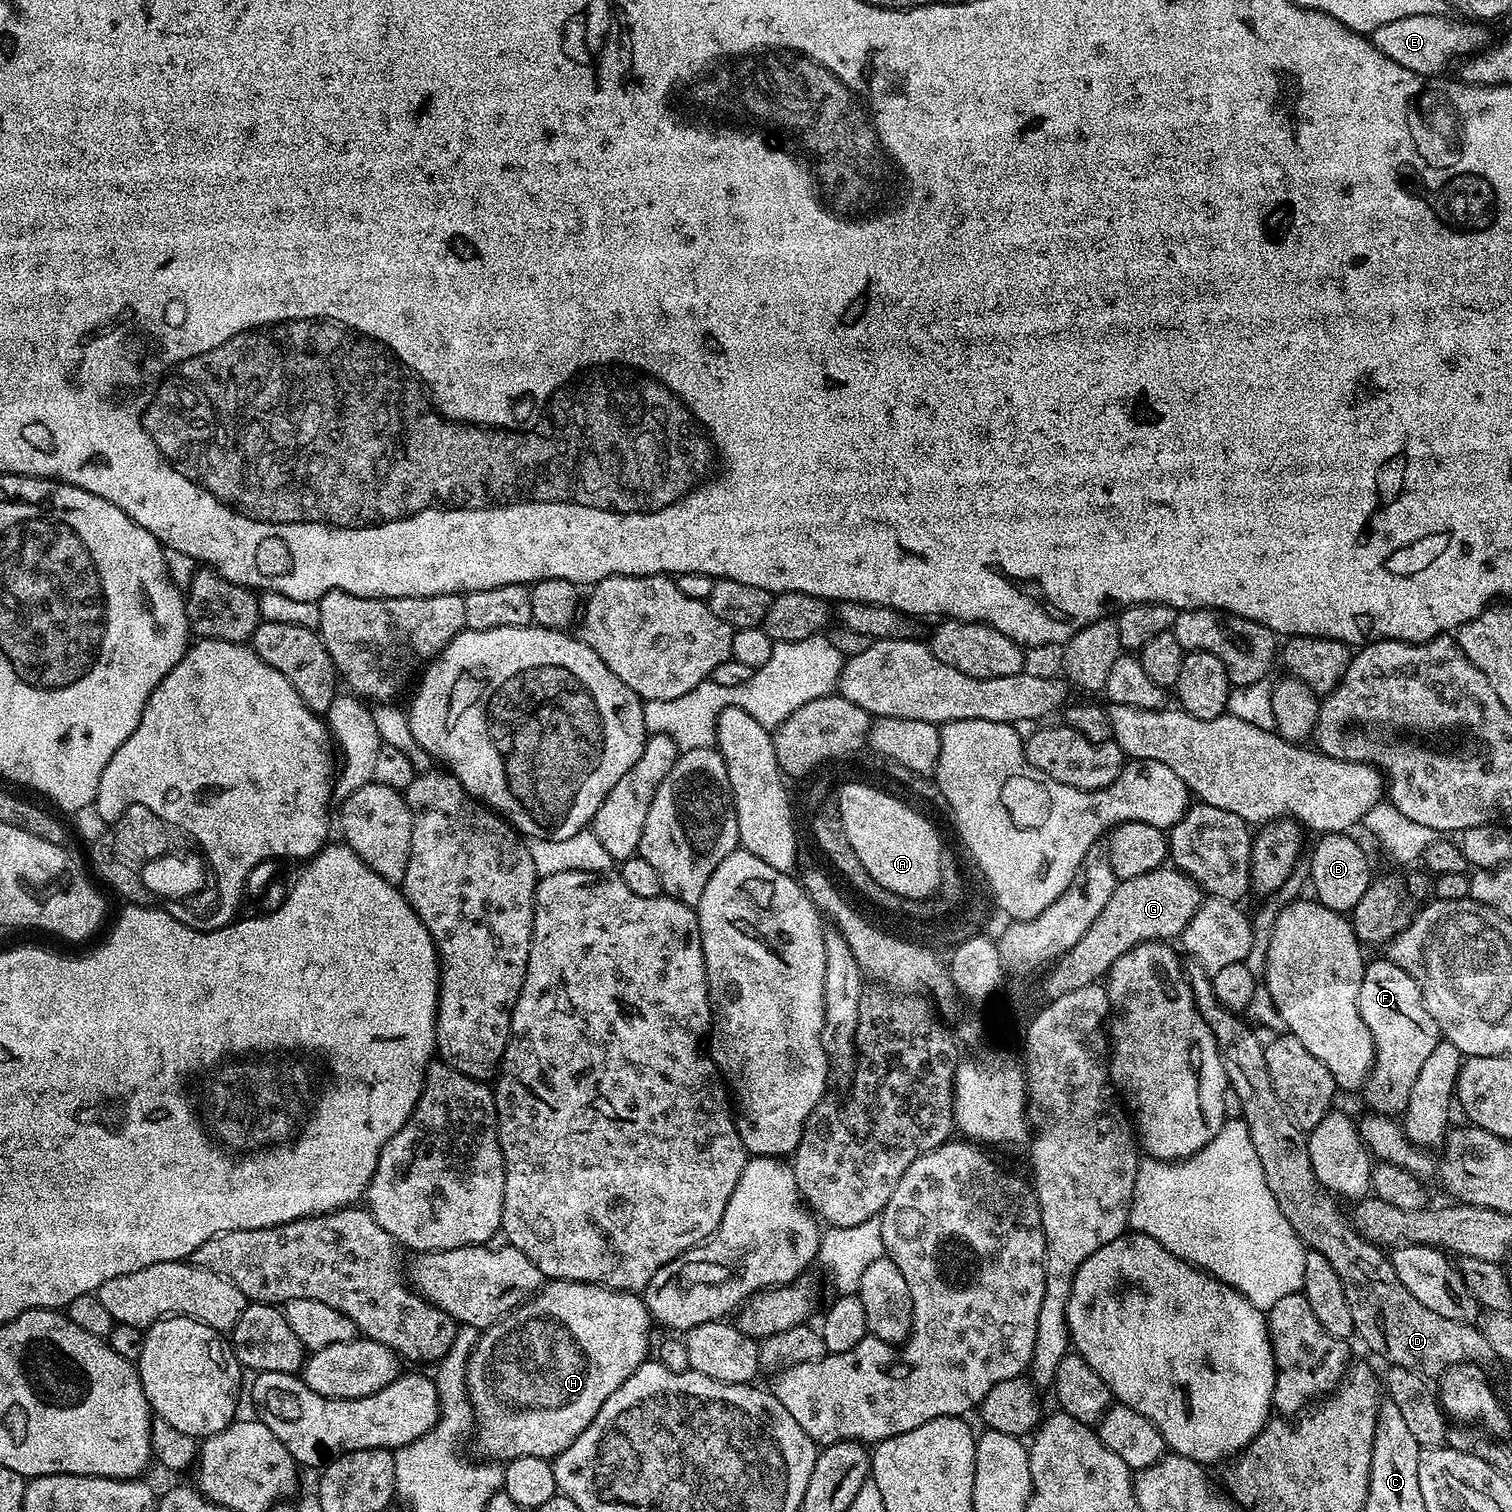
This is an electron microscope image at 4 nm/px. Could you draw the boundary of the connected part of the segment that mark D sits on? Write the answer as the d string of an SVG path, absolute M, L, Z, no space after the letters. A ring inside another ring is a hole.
M1196 970L1196 973L1191 973L1190 983L1196 999L1196 1008L1202 1014L1206 1026L1210 1026L1216 1039L1220 1061L1224 1073L1228 1075L1231 1095L1233 1097L1236 1095L1244 1103L1242 1119L1250 1130L1250 1142L1254 1142L1258 1162L1262 1162L1262 1170L1266 1174L1266 1186L1270 1186L1270 1194L1274 1194L1274 1202L1278 1202L1278 1210L1286 1214L1286 1222L1294 1226L1294 1234L1298 1234L1300 1241L1311 1251L1322 1254L1322 1258L1326 1258L1330 1266L1334 1266L1334 1274L1338 1274L1342 1282L1342 1290L1346 1290L1346 1306L1350 1306L1350 1318L1354 1318L1353 1333L1357 1337L1360 1335L1361 1342L1370 1351L1377 1352L1380 1357L1388 1361L1386 1363L1389 1365L1410 1369L1426 1378L1439 1377L1450 1367L1460 1363L1495 1361L1497 1357L1491 1349L1490 1342L1479 1327L1475 1328L1477 1326L1475 1323L1442 1318L1442 1314L1434 1314L1434 1310L1422 1306L1422 1302L1418 1302L1418 1298L1414 1298L1414 1294L1410 1294L1410 1290L1402 1286L1391 1259L1377 1245L1359 1236L1346 1219L1345 1213L1344 1216L1340 1213L1336 1206L1337 1197L1327 1188L1323 1188L1314 1174L1306 1133L1290 1118L1286 1106L1282 1106L1282 1098L1274 1094L1274 1082L1270 1082L1270 1070L1266 1070L1266 1054L1262 1040L1251 1032L1253 1029L1237 1013L1221 1007L1214 998L1212 981L1203 971Z

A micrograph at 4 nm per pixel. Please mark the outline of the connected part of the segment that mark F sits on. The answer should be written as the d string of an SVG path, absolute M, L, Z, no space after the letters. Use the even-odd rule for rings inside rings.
M1387 958L1373 964L1371 961L1365 967L1356 1005L1362 1014L1362 1022L1366 1022L1372 1031L1376 1047L1376 1059L1372 1062L1362 1095L1373 1113L1387 1118L1399 1117L1410 1102L1410 1089L1426 1063L1426 1057L1442 1038L1440 1031L1434 1018L1430 1018L1430 1010L1426 1010L1422 1002L1416 979Z

